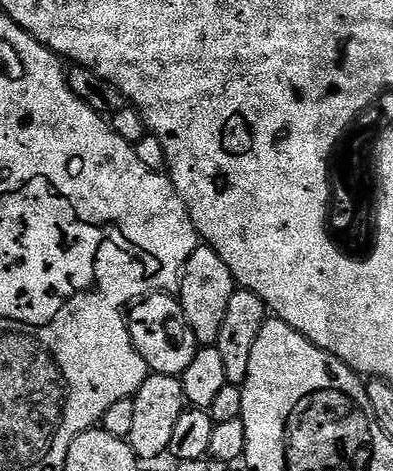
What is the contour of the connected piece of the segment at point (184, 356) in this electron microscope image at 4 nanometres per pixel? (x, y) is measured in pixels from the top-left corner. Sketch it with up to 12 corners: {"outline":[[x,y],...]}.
{"outline":[[176,296],[128,310],[133,346],[153,373],[180,377],[199,348]]}

